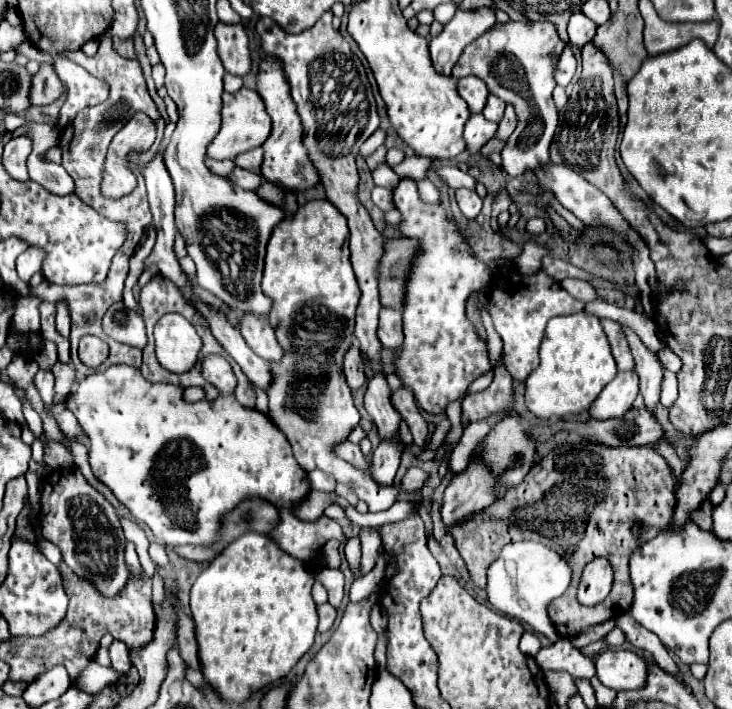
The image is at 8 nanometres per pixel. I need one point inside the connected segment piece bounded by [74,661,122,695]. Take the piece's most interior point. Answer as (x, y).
(95, 678)

